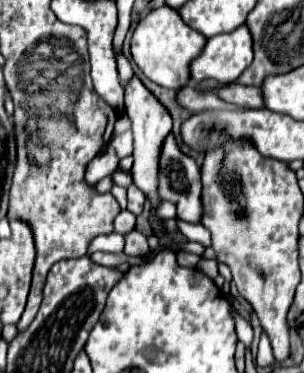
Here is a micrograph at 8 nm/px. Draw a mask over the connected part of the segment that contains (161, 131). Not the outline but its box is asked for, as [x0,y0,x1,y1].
[125,76,171,238]

